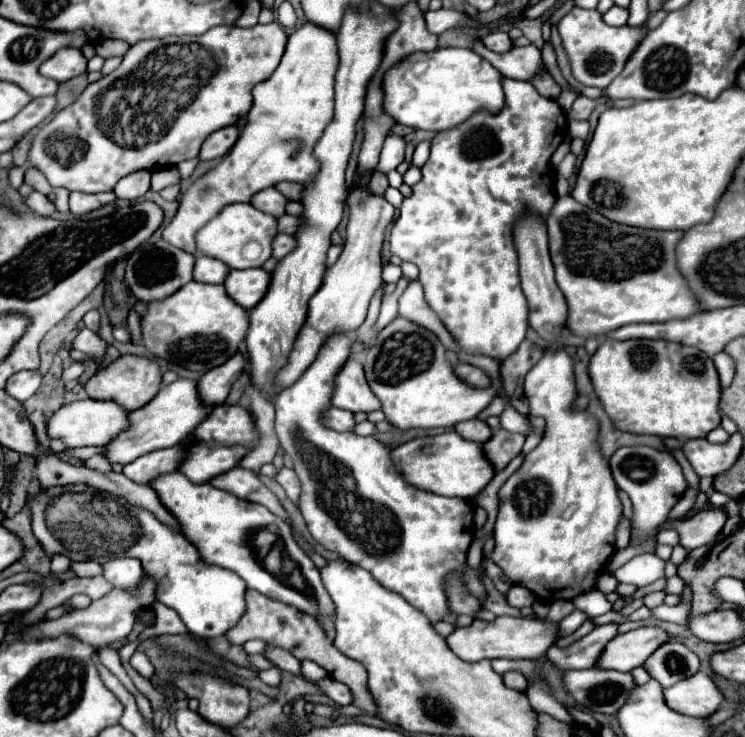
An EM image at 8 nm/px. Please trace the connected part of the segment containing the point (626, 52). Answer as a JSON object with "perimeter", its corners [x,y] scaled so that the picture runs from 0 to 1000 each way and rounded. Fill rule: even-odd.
{"perimeter":[[[770,9],[762,20],[757,20],[749,31],[749,42],[754,47],[754,64],[762,75],[770,107],[781,115],[795,115],[795,118],[805,118],[805,121],[813,121],[819,115],[819,110],[827,102],[832,102],[843,77],[851,72],[856,58],[870,45],[870,39],[864,34],[819,37],[808,28],[805,15],[781,12],[781,9]]]}

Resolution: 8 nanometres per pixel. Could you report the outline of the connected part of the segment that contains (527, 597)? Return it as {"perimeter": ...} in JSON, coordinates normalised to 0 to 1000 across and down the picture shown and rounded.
{"perimeter":[[[687,794],[687,796],[685,796],[685,802],[682,802],[682,807],[679,807],[679,815],[682,815],[687,824],[701,826],[701,824],[714,821],[714,818],[719,815],[719,807],[717,807],[711,799],[706,799],[706,796]]]}

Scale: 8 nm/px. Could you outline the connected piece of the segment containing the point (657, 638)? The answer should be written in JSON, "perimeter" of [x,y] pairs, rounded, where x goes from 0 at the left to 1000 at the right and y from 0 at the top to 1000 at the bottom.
{"perimeter":[[[859,851],[854,856],[843,856],[838,862],[827,862],[819,872],[813,872],[808,889],[803,891],[803,908],[811,910],[848,910],[859,905],[872,886],[881,883],[897,862],[889,853]]]}

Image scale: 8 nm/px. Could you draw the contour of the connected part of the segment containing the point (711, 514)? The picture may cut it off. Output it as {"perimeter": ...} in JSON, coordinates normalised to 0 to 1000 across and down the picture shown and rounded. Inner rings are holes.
{"perimeter":[[[956,688],[918,707],[894,707],[886,715],[907,718],[913,723],[913,739],[929,748],[934,742],[956,739],[966,726],[974,704],[977,704],[977,696],[972,688]]]}

